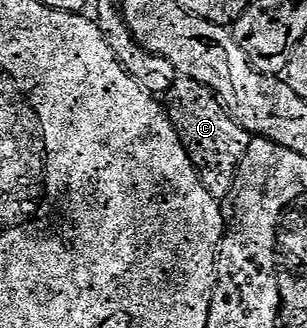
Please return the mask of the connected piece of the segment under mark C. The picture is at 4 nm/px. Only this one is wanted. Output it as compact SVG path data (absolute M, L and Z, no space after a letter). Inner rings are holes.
M186 78L180 79L177 87L171 92L169 103L171 103L171 108L169 107L171 124L175 127L177 138L185 150L187 161L199 176L199 183L215 200L220 202L227 200L237 182L237 174L241 174L245 158L251 153L253 137L227 113L227 109L219 103L219 98L214 92L210 92L208 88L197 82Z

